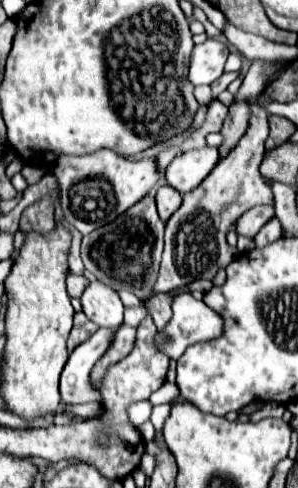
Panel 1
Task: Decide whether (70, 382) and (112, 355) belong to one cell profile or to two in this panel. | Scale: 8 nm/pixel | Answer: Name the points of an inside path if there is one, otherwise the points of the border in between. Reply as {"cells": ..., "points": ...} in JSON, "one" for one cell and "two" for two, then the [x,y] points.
{"cells":"two","points":[[92,372],[90,379],[93,388],[98,389]]}

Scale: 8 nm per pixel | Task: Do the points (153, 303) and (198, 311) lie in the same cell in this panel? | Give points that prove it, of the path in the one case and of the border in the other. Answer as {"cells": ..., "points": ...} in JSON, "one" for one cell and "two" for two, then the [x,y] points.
{"cells":"two","points":[[158,330],[162,330],[169,323],[169,320],[172,318],[173,300],[177,296],[179,296],[179,294],[188,291]]}

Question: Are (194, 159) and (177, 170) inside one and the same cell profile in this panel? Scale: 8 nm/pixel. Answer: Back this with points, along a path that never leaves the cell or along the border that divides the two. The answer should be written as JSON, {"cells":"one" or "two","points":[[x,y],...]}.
{"cells":"one","points":[[185,168]]}

